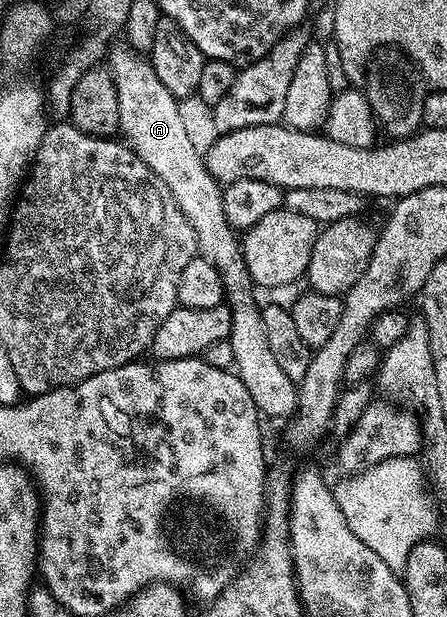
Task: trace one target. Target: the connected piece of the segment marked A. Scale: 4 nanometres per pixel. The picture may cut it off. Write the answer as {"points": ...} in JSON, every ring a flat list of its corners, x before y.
{"points":[[128,45,122,47,112,46,107,55,107,66,115,77,116,93,118,94,120,125,119,129,133,152,163,181,171,190,171,195,175,197,176,204,187,221,190,221,195,229,198,256,205,259,219,269,223,277,226,300,232,309,232,331,227,340,228,347,235,361,234,368,243,385,246,386,252,400,255,401,257,410,260,414,265,414,275,419,292,418,296,414,298,405,298,393,296,380,287,376,279,366,279,361,271,352,269,334,262,321,261,307,255,301,253,293,253,282,249,270,246,267,245,257,241,251,240,240,223,212,223,187,217,179,211,177,207,169,204,156,195,147,195,143,189,133,187,121,180,109,180,102,169,93,167,87,159,79,155,69,148,60,140,53]]}

